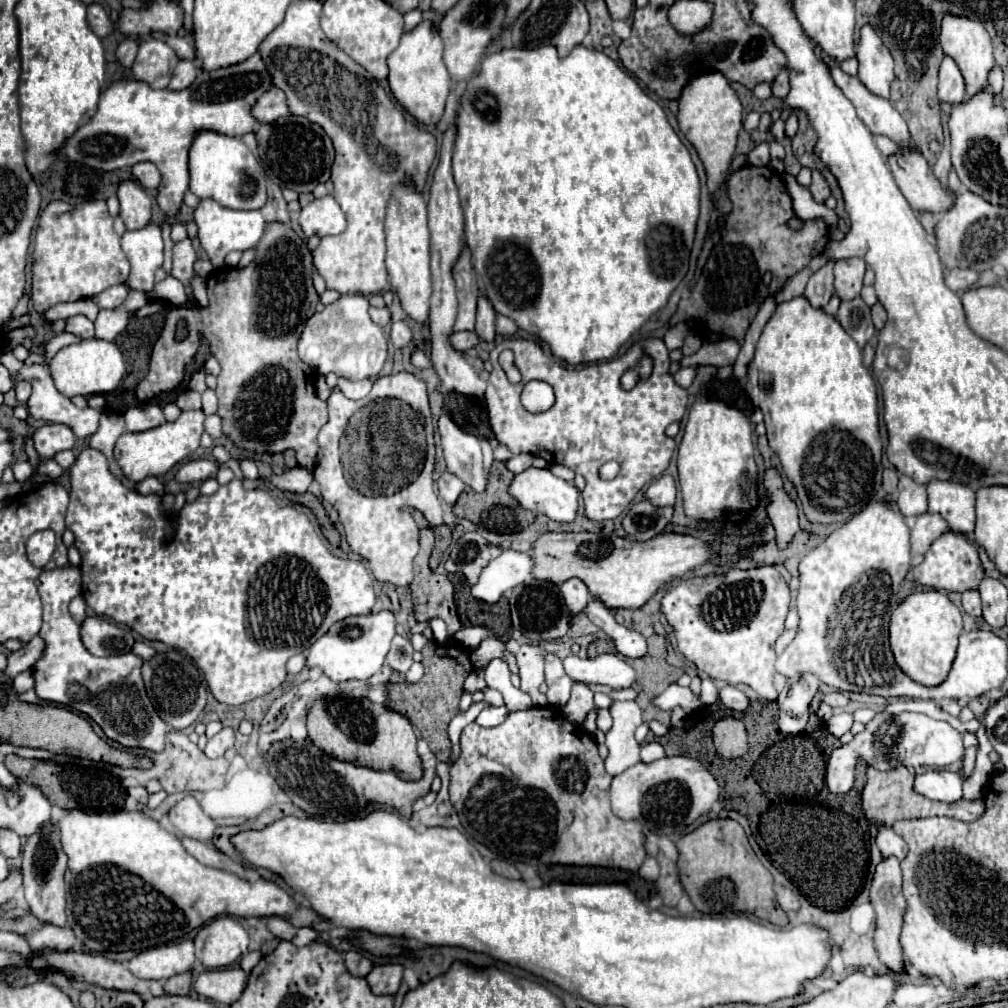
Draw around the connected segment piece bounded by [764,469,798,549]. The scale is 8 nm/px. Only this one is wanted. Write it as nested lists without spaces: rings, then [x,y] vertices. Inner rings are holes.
[[[768,469],[764,475],[764,485],[770,495],[768,515],[776,529],[778,549],[786,549],[798,531],[798,509],[790,495],[782,489],[782,479],[776,469]]]

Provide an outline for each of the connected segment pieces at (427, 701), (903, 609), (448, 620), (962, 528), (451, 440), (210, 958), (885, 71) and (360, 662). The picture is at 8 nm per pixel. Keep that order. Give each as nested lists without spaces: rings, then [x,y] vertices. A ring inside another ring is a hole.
[[[424,631],[422,635],[426,637],[426,647],[422,649],[424,677],[416,685],[388,683],[388,697],[386,697],[384,707],[408,717],[416,733],[428,741],[438,761],[448,761],[450,749],[452,749],[450,737],[448,737],[448,723],[458,713],[464,679],[474,671],[474,665],[470,661],[470,649],[466,649],[464,645],[436,643],[432,631]]]
[[[912,593],[892,613],[890,649],[898,667],[908,677],[912,677],[916,683],[924,687],[936,687],[944,683],[944,679],[948,677],[952,659],[958,649],[958,637],[962,631],[962,615],[944,593]]]
[[[420,529],[420,551],[414,557],[414,579],[410,583],[414,609],[420,609],[420,615],[440,617],[448,625],[448,635],[452,637],[462,629],[460,619],[456,615],[454,603],[454,587],[446,577],[436,575],[428,567],[428,559],[434,547],[434,529]]]
[[[928,483],[928,513],[940,513],[954,531],[966,535],[974,533],[974,503],[974,491],[962,483]]]
[[[444,411],[438,421],[440,445],[444,451],[446,467],[452,475],[460,477],[466,485],[470,485],[476,493],[486,489],[486,471],[482,467],[482,451],[480,439],[474,435],[466,435]]]
[[[228,915],[206,923],[196,939],[196,957],[206,969],[220,969],[236,963],[248,951],[248,933]]]
[[[864,25],[860,31],[860,43],[856,49],[858,57],[858,79],[864,87],[888,99],[890,97],[890,83],[894,81],[894,59],[882,39],[874,33],[870,25]]]
[[[390,611],[346,617],[334,623],[330,631],[322,635],[308,649],[306,665],[322,669],[336,683],[342,683],[348,679],[368,679],[384,665],[384,659],[386,659],[386,653],[390,649],[390,641],[394,635],[396,635],[396,621]]]

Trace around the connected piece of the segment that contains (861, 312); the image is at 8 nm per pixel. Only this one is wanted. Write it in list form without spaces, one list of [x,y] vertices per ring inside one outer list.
[[[860,297],[852,301],[842,301],[836,313],[836,319],[846,329],[846,333],[858,343],[860,349],[864,349],[864,345],[876,333],[872,319],[870,319],[870,307]]]

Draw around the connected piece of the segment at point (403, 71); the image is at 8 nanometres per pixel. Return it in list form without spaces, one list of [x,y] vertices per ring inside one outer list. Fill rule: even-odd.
[[[422,21],[410,33],[404,33],[398,49],[388,57],[390,91],[394,99],[424,125],[436,125],[444,113],[446,97],[450,93],[450,77],[442,61],[442,39],[430,21]]]

